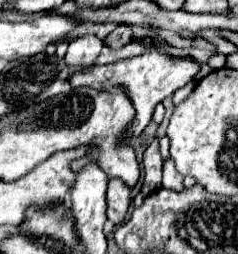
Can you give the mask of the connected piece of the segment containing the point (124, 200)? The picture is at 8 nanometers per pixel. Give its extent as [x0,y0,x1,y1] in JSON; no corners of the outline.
[106,179,130,225]

